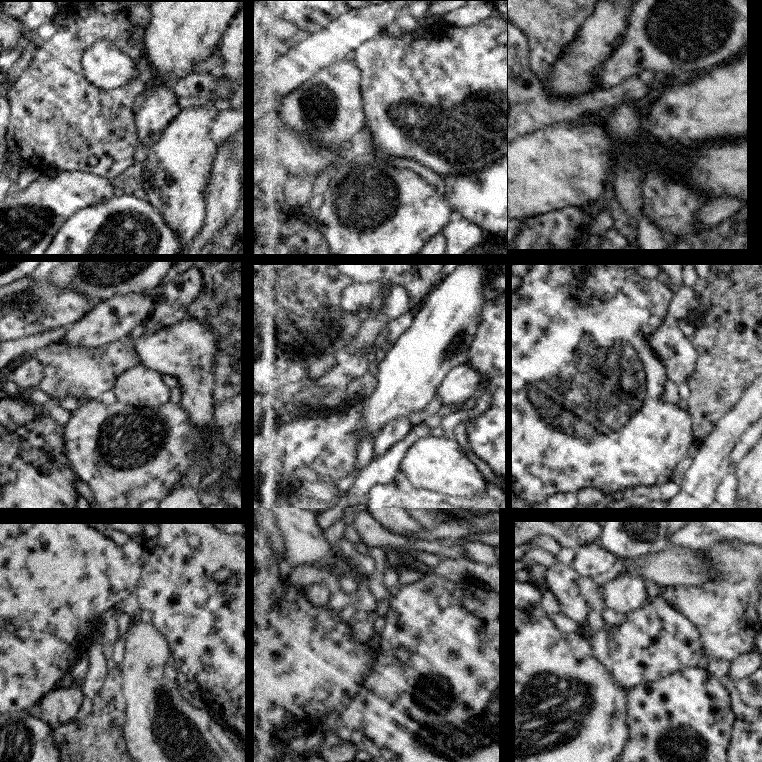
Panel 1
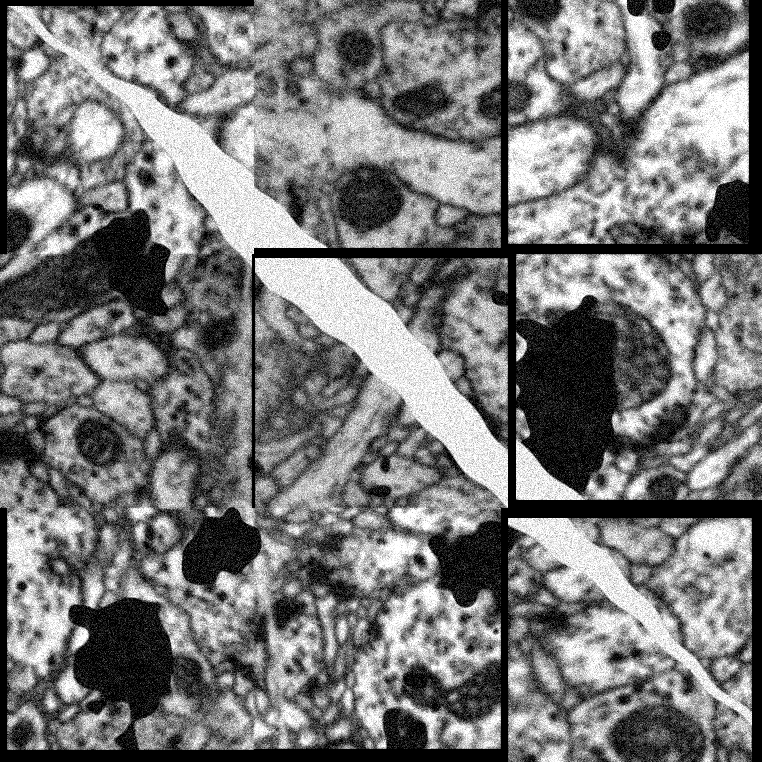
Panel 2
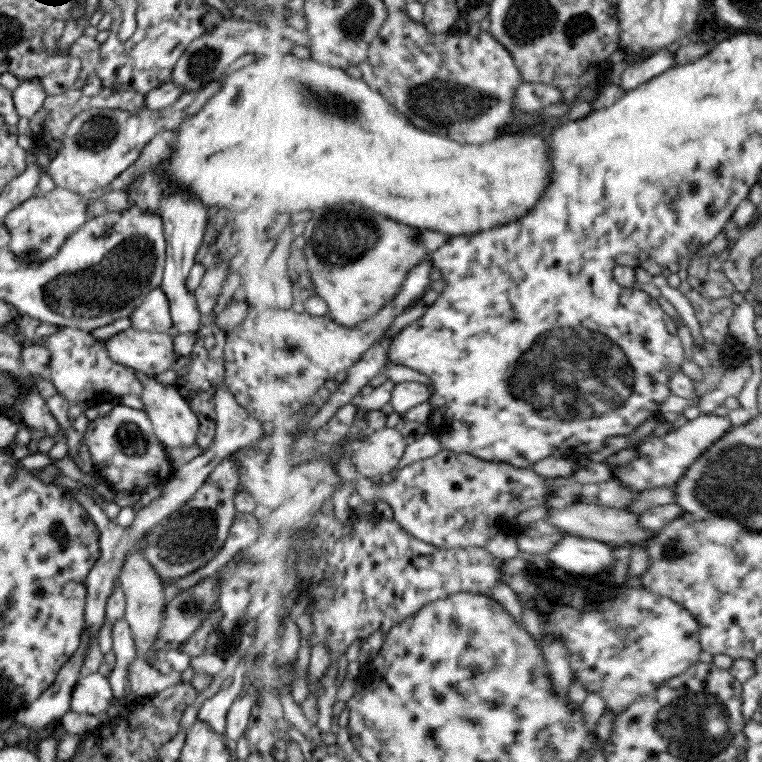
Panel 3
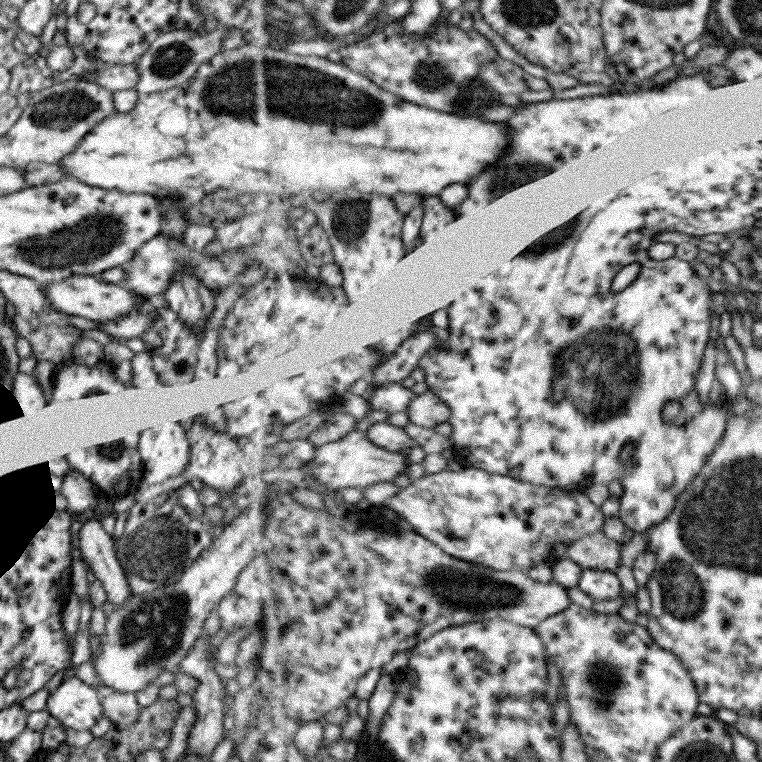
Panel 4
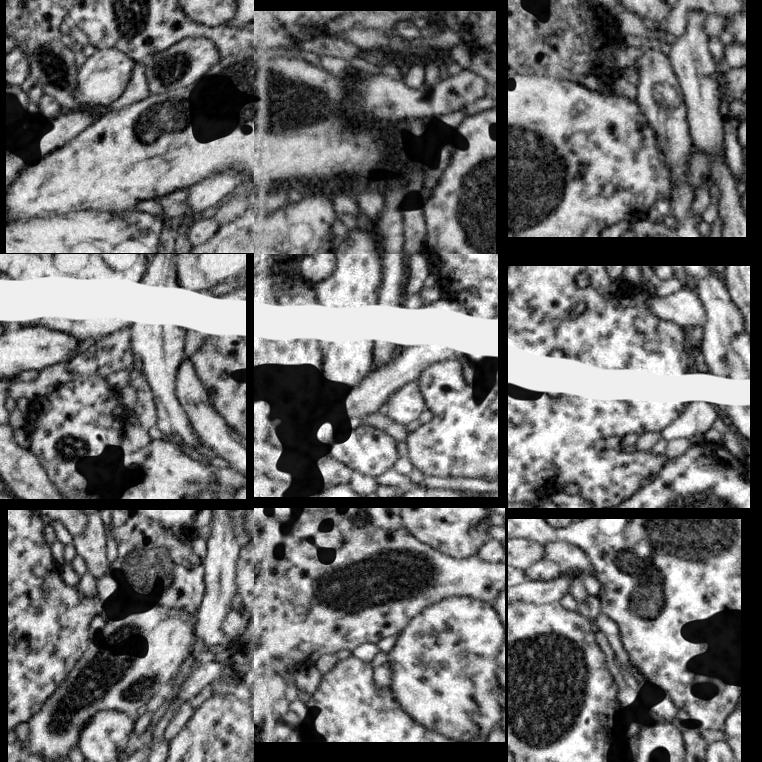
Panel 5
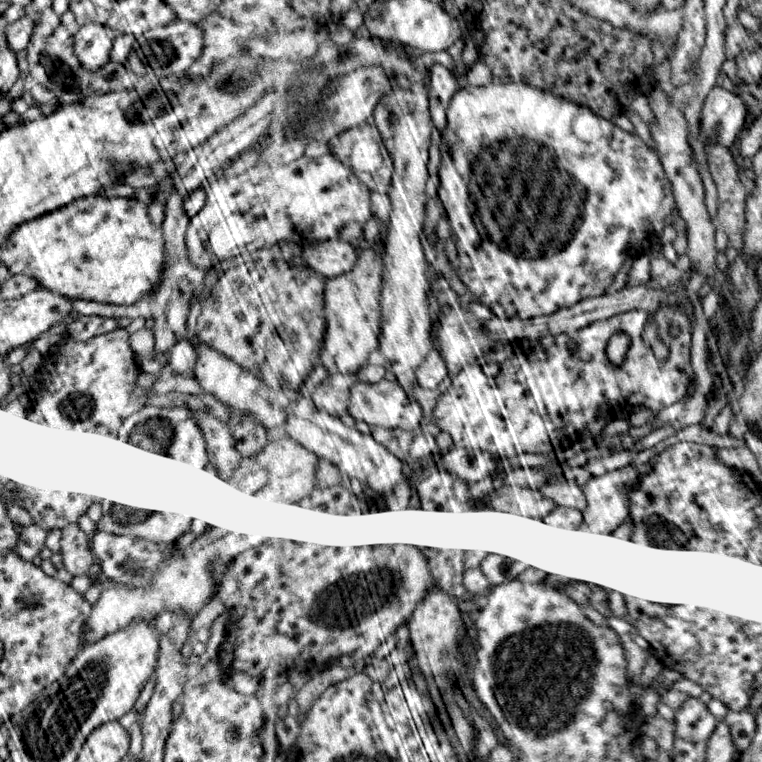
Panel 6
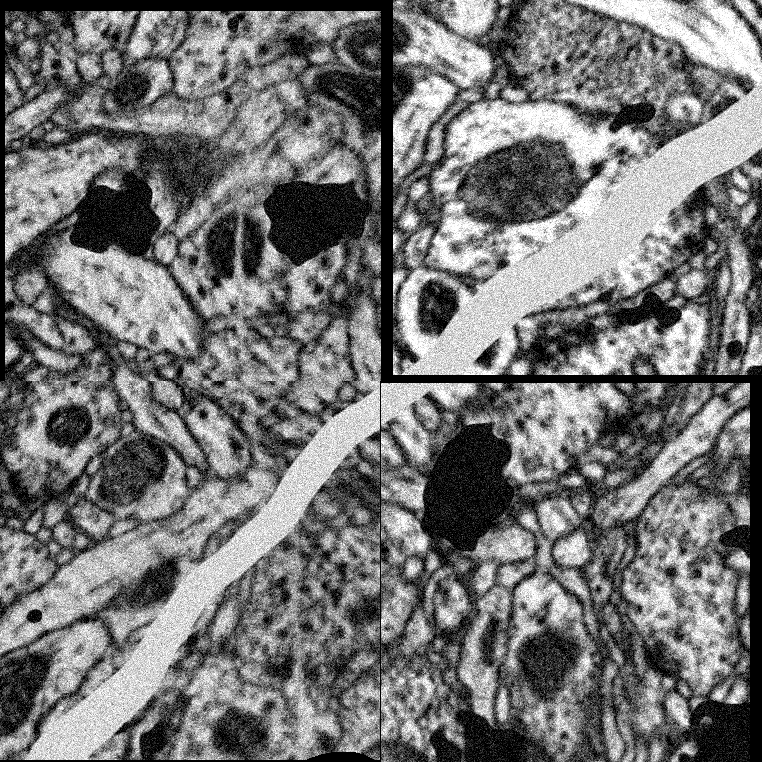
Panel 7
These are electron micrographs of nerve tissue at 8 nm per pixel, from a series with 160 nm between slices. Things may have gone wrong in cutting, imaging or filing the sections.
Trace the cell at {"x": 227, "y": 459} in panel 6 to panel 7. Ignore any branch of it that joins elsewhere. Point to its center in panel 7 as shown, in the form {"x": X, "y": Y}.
{"x": 131, "y": 384}

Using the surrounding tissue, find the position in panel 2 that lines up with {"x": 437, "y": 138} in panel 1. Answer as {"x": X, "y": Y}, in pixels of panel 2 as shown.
{"x": 450, "y": 128}

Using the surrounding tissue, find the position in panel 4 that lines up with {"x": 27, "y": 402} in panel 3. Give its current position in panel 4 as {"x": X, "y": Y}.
{"x": 3, "y": 359}

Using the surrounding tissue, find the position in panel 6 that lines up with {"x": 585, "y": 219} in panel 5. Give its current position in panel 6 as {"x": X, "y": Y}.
{"x": 604, "y": 243}

